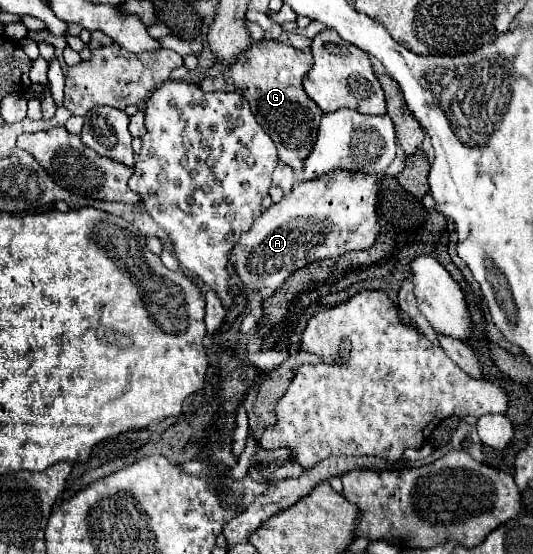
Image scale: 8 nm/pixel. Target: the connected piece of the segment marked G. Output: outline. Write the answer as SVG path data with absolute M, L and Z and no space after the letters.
M261 41L237 59L237 89L249 101L251 111L259 125L271 135L277 145L279 161L293 167L293 171L303 171L303 161L309 157L315 141L317 127L323 111L313 99L305 95L303 77L313 67L311 51L299 51L287 43Z

